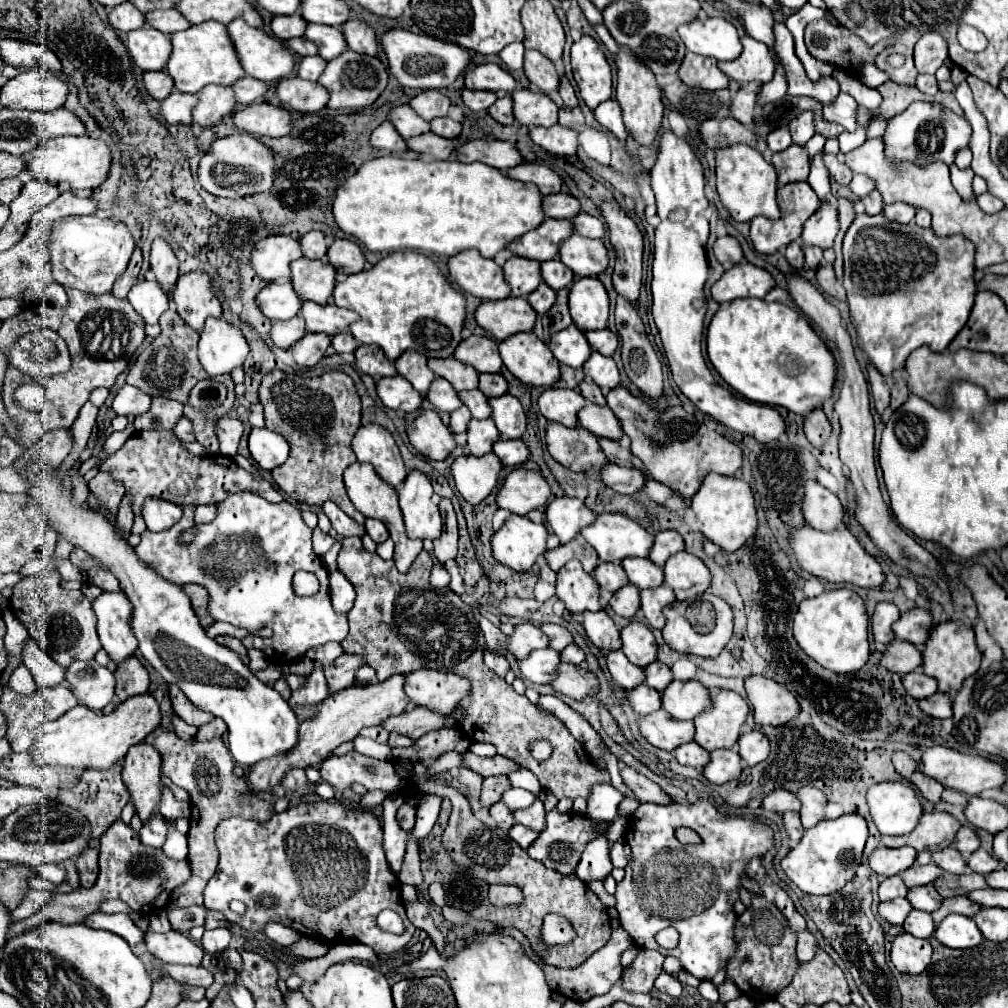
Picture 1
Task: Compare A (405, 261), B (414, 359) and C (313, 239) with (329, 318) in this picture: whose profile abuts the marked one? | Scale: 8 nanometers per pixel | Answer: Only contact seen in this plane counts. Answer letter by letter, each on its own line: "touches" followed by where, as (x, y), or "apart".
A: touches (348, 309)
B: apart
C: apart

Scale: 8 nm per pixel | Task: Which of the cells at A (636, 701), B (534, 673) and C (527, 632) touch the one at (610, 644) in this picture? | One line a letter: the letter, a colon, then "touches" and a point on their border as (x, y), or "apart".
A: apart
B: apart
C: apart

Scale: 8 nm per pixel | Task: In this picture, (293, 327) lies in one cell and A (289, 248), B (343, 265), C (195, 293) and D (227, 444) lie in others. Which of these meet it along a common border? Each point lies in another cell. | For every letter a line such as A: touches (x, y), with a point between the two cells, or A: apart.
A: apart
B: apart
C: apart
D: apart

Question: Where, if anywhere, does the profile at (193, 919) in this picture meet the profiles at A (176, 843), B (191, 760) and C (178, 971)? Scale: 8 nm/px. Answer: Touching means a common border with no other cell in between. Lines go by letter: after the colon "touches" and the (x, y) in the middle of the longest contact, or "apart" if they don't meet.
A: apart
B: touches (186, 906)
C: apart

